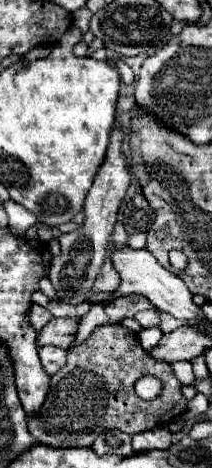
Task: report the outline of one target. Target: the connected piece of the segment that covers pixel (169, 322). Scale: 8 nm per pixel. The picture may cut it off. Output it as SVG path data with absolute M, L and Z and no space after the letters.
M159 311L161 315L161 322L159 325L159 329L162 331L163 334L170 333L171 331L175 330L177 327L180 326L190 326L190 321L183 321L179 319L175 319L168 313Z

